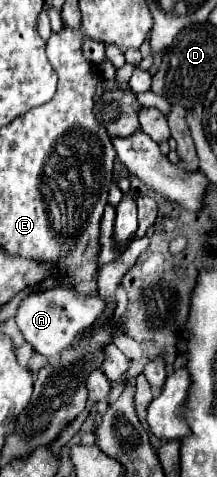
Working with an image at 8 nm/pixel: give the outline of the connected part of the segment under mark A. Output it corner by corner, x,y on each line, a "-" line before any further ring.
54,287
44,293
30,293
16,311
16,325
22,331
24,339
40,355
56,357
74,341
76,335
80,335
86,327
90,327
100,317
102,311
104,311
104,301
100,297
86,299
82,295
74,295
70,291

